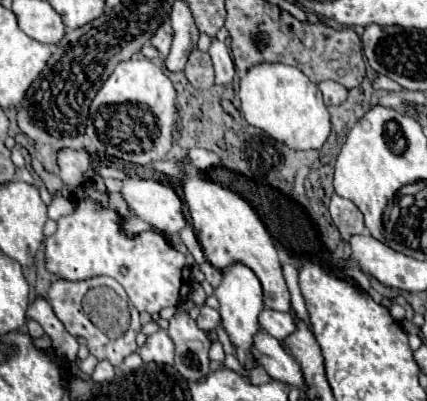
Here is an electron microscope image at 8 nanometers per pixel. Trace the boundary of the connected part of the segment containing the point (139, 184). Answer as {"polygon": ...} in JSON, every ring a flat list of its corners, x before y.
{"polygon":[[126,177,122,179,120,193,136,217,150,225,156,225,162,231,178,233,186,225,182,201,172,187,166,187,152,179]]}

